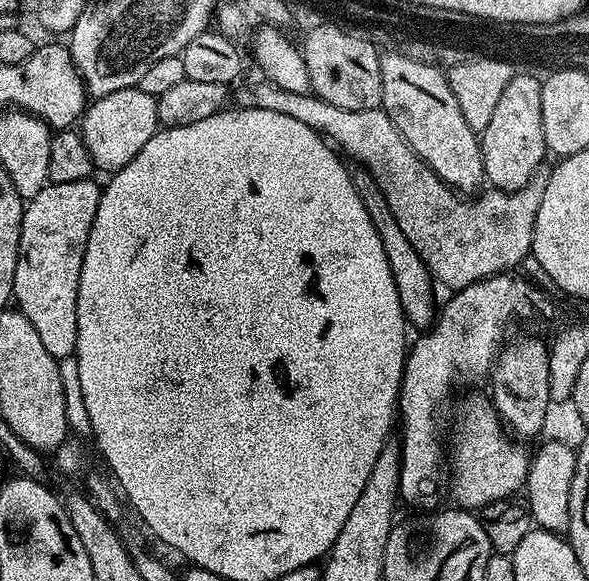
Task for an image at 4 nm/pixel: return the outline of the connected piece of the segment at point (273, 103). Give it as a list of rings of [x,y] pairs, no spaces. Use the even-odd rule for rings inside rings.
[[[267,81],[259,82],[256,85],[242,88],[237,95],[235,92],[235,106],[237,108],[268,109],[271,112],[293,117],[296,121],[301,121],[302,124],[309,125],[310,128],[320,132],[345,156],[350,155],[353,162],[367,168],[378,181],[382,193],[388,196],[390,213],[394,213],[398,221],[398,229],[406,233],[410,245],[414,245],[414,249],[432,272],[432,278],[437,284],[445,283],[446,286],[452,287],[451,289],[474,285],[478,281],[490,278],[491,275],[511,272],[524,258],[526,260],[529,258],[534,237],[534,221],[538,213],[538,205],[542,205],[542,193],[546,189],[548,180],[547,170],[537,171],[532,176],[532,180],[517,191],[484,189],[475,197],[461,197],[412,151],[411,145],[404,140],[402,133],[395,128],[394,123],[382,108],[339,109],[338,106],[322,101],[321,98],[311,93],[289,93]]]

